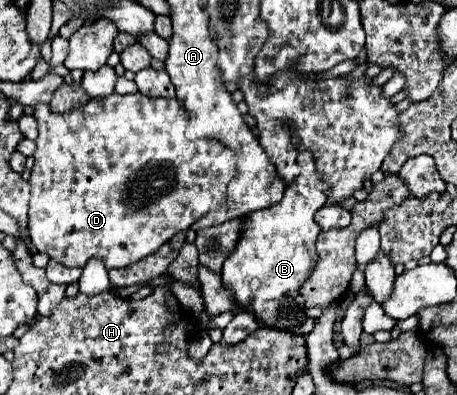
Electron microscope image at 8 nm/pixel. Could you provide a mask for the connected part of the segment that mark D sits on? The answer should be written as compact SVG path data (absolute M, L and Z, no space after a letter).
M114 93L106 101L88 101L86 105L72 109L70 113L62 113L62 115L50 113L48 105L34 105L34 117L38 121L40 133L36 139L38 147L34 151L36 163L30 171L32 173L30 175L32 191L30 191L30 209L28 209L30 239L40 253L46 253L50 259L54 259L66 267L84 267L88 263L88 259L92 259L92 257L100 257L104 261L106 269L132 265L132 263L144 259L146 255L158 251L162 247L162 243L170 241L176 233L190 229L190 225L194 221L204 217L212 207L218 207L218 205L222 205L222 201L226 201L226 185L228 185L230 177L234 177L236 157L222 143L208 141L208 139L198 139L198 141L186 139L184 131L188 127L188 117L176 99L150 99L142 93L134 93L134 95Z

